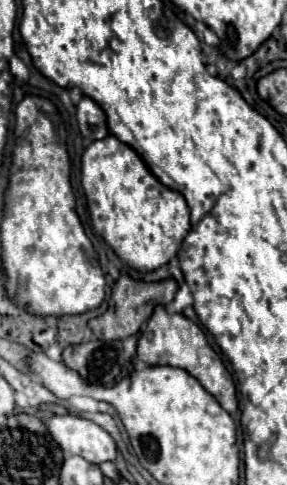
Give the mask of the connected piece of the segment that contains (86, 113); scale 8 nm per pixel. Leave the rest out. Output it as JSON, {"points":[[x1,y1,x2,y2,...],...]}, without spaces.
{"points":[[86,96,76,106,76,120,78,120,80,134,84,138,102,140,102,138,108,136,108,126,106,126,104,112,100,110,100,106,94,100,90,100]]}

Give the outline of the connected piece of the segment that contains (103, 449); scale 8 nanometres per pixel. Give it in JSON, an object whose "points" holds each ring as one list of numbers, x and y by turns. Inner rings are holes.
{"points":[[54,414,46,420,46,428,64,454,82,456,92,464,116,458,116,442,106,430,86,418]]}

